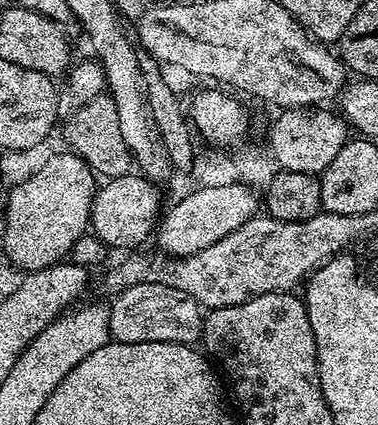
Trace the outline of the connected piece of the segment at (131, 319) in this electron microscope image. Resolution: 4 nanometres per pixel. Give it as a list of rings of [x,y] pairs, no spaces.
[[[159,283],[135,285],[119,294],[110,305],[110,331],[113,341],[122,343],[178,343],[195,346],[204,335],[205,310],[186,291],[174,291]]]

